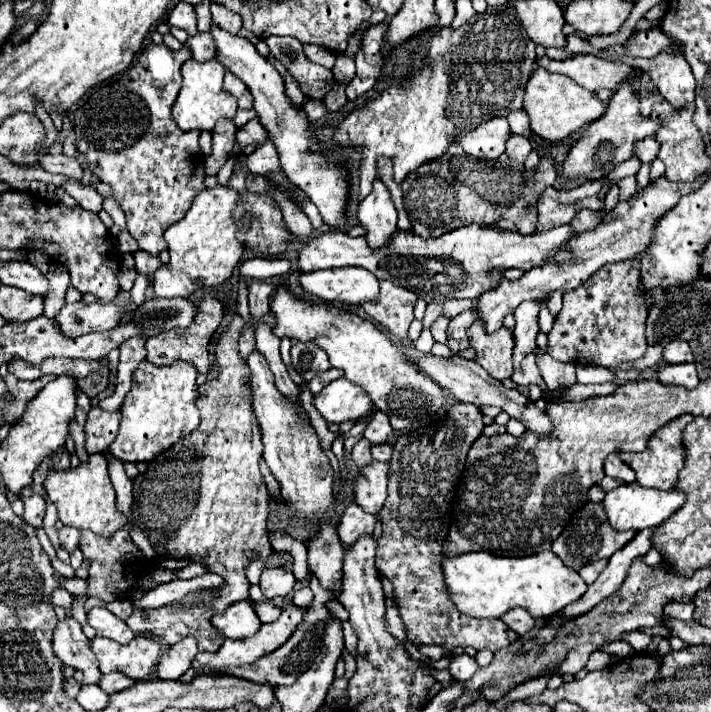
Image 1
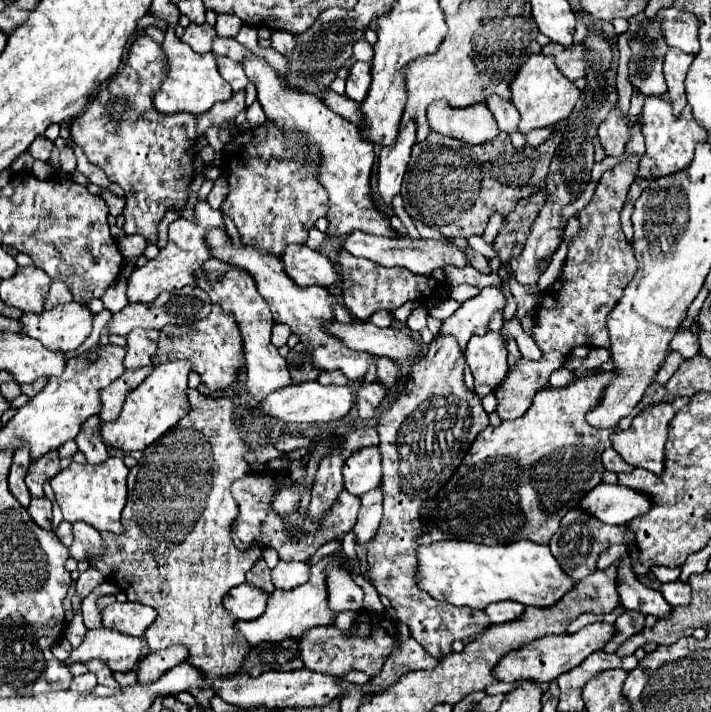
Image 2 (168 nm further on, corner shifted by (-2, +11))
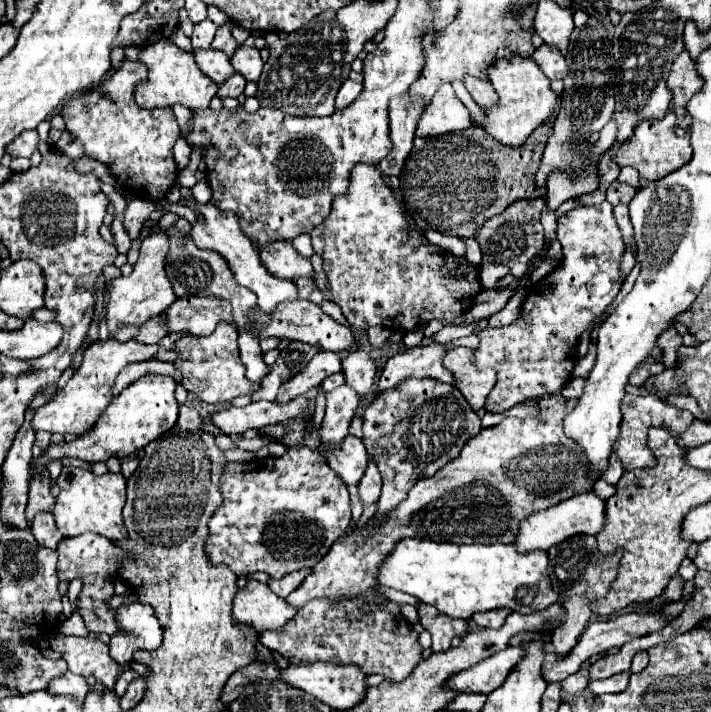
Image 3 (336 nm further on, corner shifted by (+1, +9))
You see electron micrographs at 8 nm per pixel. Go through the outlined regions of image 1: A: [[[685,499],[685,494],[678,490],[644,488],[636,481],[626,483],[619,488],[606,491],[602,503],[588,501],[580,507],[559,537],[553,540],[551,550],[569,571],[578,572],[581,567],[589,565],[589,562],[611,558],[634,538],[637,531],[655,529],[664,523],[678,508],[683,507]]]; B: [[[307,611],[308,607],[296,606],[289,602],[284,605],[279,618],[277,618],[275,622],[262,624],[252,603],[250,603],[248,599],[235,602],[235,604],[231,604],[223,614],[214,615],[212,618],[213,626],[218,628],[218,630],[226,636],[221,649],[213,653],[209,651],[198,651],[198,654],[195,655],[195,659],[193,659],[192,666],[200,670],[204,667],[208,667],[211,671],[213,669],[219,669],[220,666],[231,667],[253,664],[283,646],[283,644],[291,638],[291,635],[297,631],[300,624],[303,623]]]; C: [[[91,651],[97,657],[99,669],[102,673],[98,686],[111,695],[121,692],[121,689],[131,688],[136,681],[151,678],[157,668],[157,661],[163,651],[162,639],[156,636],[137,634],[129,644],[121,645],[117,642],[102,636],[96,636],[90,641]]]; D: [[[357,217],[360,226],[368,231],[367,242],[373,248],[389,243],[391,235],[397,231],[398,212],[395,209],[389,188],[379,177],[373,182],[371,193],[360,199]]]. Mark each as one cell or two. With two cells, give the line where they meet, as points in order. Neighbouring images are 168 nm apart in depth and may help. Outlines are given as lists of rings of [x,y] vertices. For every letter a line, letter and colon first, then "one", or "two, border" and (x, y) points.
A: two, border (602, 502), (606, 519), (614, 528), (618, 531), (631, 528), (636, 531)
B: two, border (262, 624), (249, 637), (241, 639), (226, 638)
C: two, border (102, 675), (119, 671), (135, 681)
D: one

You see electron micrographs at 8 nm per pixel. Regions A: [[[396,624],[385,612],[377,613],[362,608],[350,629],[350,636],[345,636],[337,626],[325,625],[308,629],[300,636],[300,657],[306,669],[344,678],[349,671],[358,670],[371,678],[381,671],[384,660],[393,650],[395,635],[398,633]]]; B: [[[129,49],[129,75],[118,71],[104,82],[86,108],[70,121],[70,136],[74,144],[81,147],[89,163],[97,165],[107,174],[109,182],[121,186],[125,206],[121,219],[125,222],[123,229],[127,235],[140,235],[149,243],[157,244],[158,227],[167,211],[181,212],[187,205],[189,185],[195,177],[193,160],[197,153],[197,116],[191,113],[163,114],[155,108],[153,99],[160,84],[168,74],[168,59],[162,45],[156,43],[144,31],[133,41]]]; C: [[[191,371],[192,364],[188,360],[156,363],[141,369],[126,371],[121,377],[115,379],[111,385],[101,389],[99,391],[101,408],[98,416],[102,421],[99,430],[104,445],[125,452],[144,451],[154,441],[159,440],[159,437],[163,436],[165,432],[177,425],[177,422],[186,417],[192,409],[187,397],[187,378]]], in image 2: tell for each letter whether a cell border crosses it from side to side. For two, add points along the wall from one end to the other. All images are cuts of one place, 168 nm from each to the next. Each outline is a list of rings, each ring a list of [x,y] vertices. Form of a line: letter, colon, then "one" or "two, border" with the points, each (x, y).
A: one
B: one
C: two, border (152, 366), (150, 373), (124, 399), (116, 419), (102, 423)

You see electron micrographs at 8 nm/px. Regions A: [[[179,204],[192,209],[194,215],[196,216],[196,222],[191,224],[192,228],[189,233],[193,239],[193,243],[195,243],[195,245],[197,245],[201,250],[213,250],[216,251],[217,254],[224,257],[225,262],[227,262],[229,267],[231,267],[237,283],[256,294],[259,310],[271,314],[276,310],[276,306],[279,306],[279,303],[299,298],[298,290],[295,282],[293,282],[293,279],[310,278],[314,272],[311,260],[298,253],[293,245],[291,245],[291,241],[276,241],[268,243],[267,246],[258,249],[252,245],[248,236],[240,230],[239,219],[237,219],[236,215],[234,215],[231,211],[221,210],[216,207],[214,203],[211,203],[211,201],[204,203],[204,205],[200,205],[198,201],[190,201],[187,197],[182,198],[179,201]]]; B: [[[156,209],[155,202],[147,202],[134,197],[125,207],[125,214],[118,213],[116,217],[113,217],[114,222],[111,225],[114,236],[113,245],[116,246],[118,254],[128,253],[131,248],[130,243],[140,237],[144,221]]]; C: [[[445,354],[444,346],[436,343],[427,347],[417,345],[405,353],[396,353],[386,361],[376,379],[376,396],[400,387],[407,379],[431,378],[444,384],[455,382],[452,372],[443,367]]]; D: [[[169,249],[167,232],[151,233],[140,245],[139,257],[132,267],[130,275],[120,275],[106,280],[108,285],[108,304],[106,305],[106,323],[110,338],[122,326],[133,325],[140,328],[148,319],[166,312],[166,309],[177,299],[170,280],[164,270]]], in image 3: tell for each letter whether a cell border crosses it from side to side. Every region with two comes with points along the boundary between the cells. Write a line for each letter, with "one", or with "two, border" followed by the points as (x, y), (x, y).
A: two, border (258, 249), (259, 260), (270, 274), (278, 278), (292, 280)
B: two, border (125, 214), (122, 223), (131, 241)
C: one
D: one

